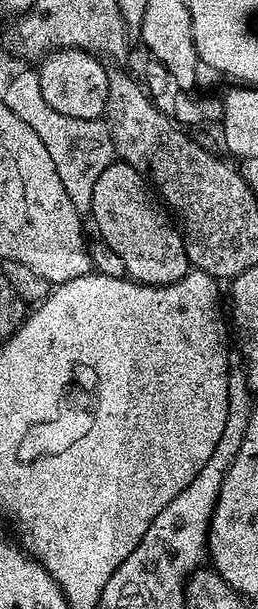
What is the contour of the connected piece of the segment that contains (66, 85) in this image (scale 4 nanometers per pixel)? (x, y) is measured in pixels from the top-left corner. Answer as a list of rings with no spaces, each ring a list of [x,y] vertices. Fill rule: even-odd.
[[[58,48],[45,54],[38,63],[37,77],[47,106],[59,114],[84,120],[100,119],[105,112],[108,71],[98,57],[78,48]]]

